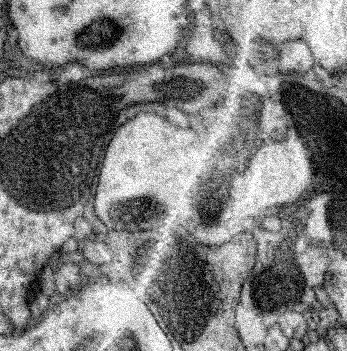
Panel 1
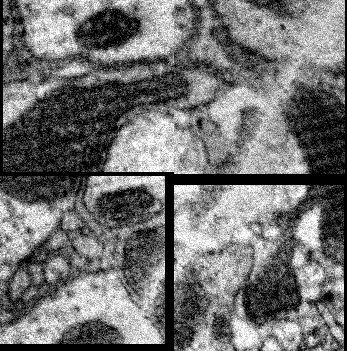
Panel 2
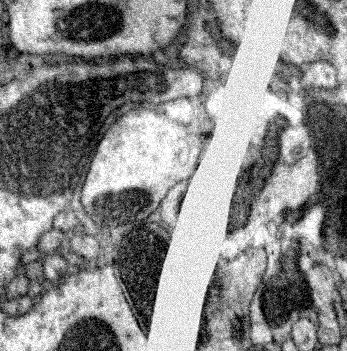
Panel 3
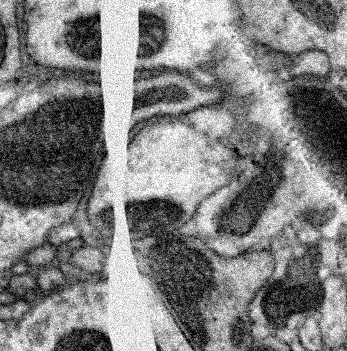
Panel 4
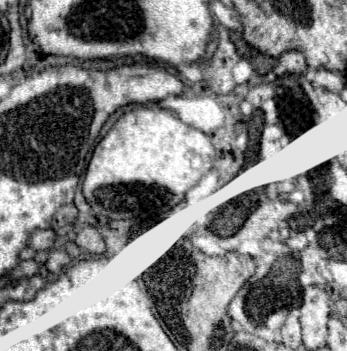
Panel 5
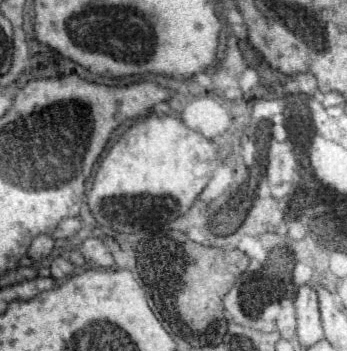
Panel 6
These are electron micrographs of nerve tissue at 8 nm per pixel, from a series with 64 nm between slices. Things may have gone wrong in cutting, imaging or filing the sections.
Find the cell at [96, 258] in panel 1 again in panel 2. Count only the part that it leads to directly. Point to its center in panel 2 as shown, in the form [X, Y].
[89, 247]

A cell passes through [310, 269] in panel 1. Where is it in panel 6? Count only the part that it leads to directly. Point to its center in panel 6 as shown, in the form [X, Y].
[310, 327]

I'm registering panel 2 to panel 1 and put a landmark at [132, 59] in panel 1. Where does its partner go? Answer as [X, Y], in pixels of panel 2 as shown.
[135, 55]

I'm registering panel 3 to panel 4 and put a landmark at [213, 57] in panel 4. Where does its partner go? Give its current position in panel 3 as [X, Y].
[181, 46]

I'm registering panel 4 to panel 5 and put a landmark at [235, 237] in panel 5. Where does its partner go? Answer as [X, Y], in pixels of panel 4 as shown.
[252, 238]

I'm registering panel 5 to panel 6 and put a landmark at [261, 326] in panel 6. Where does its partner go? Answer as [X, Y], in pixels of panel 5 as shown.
[265, 332]

